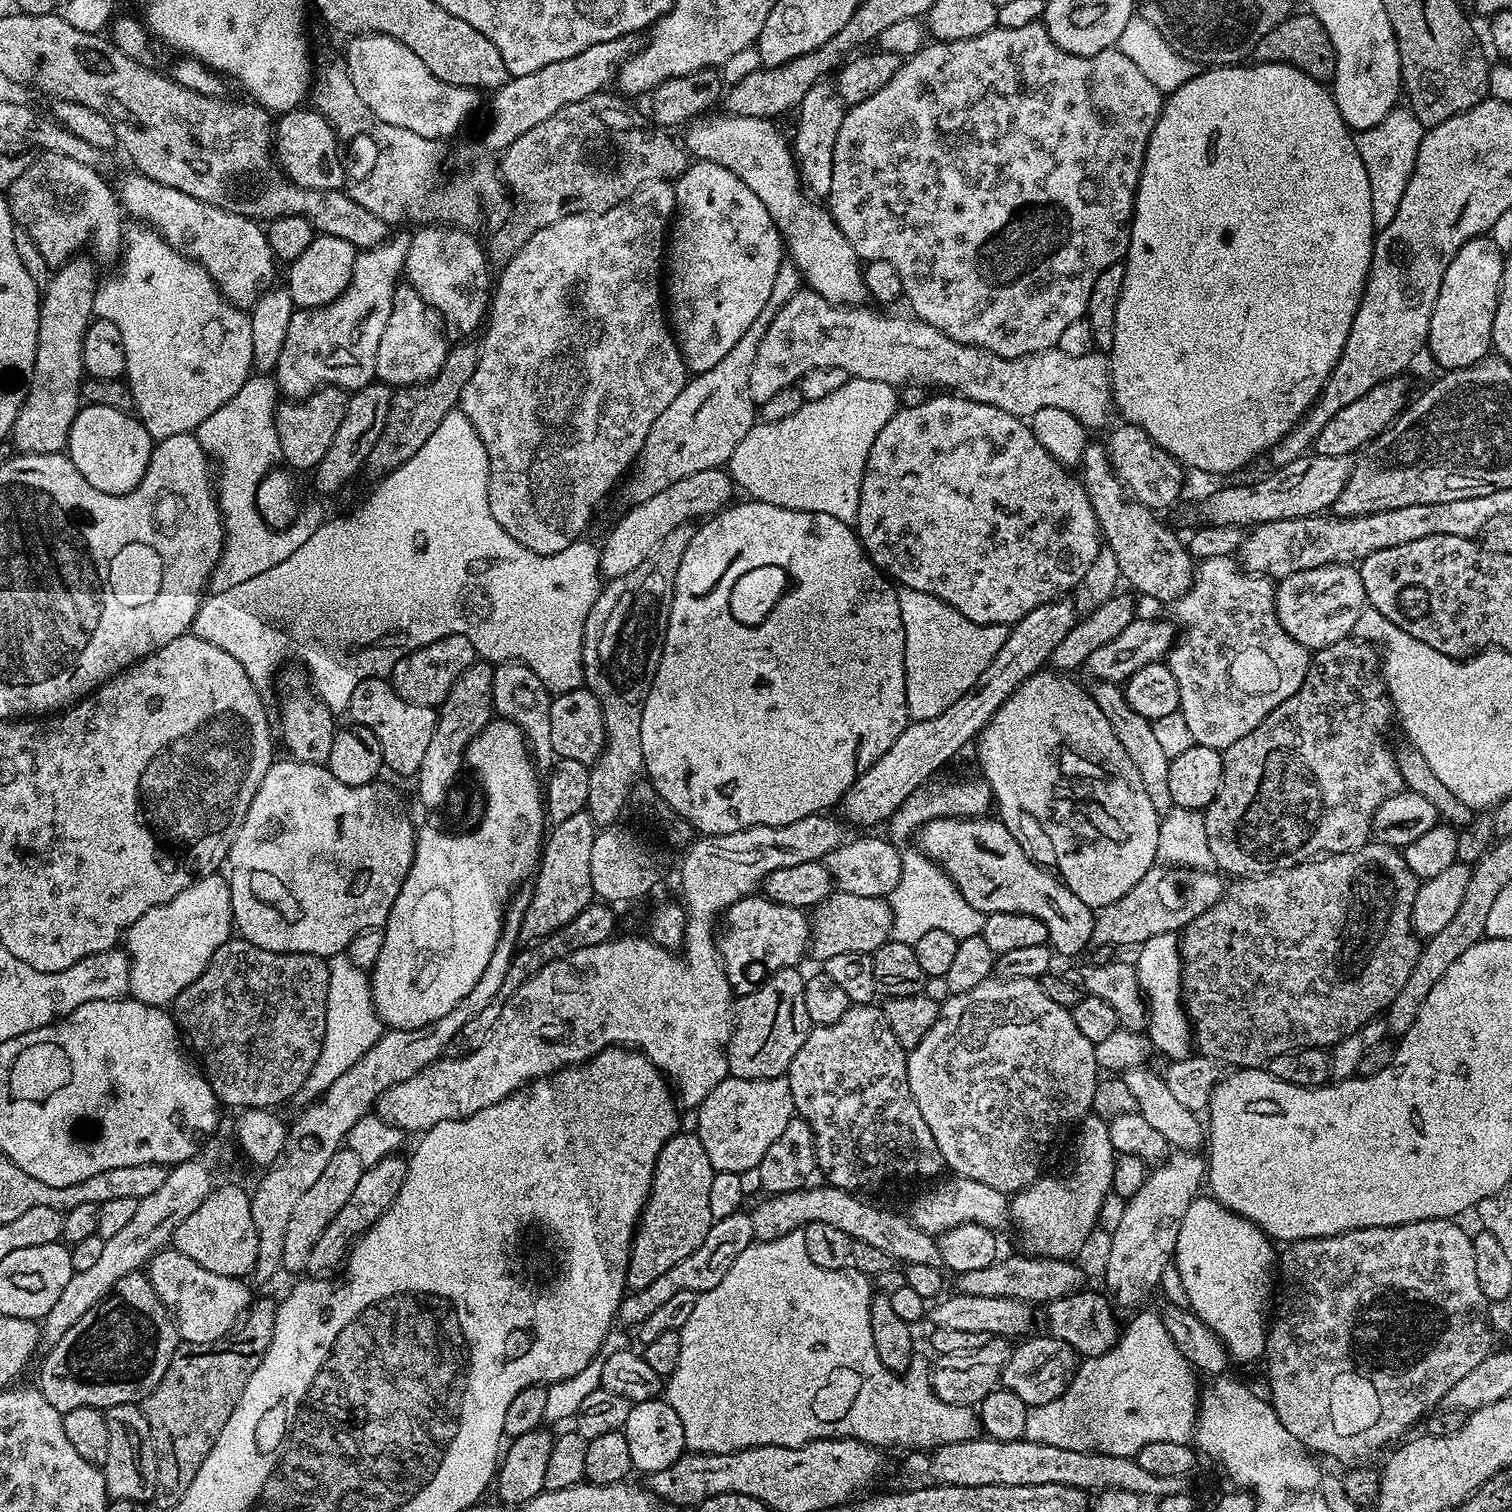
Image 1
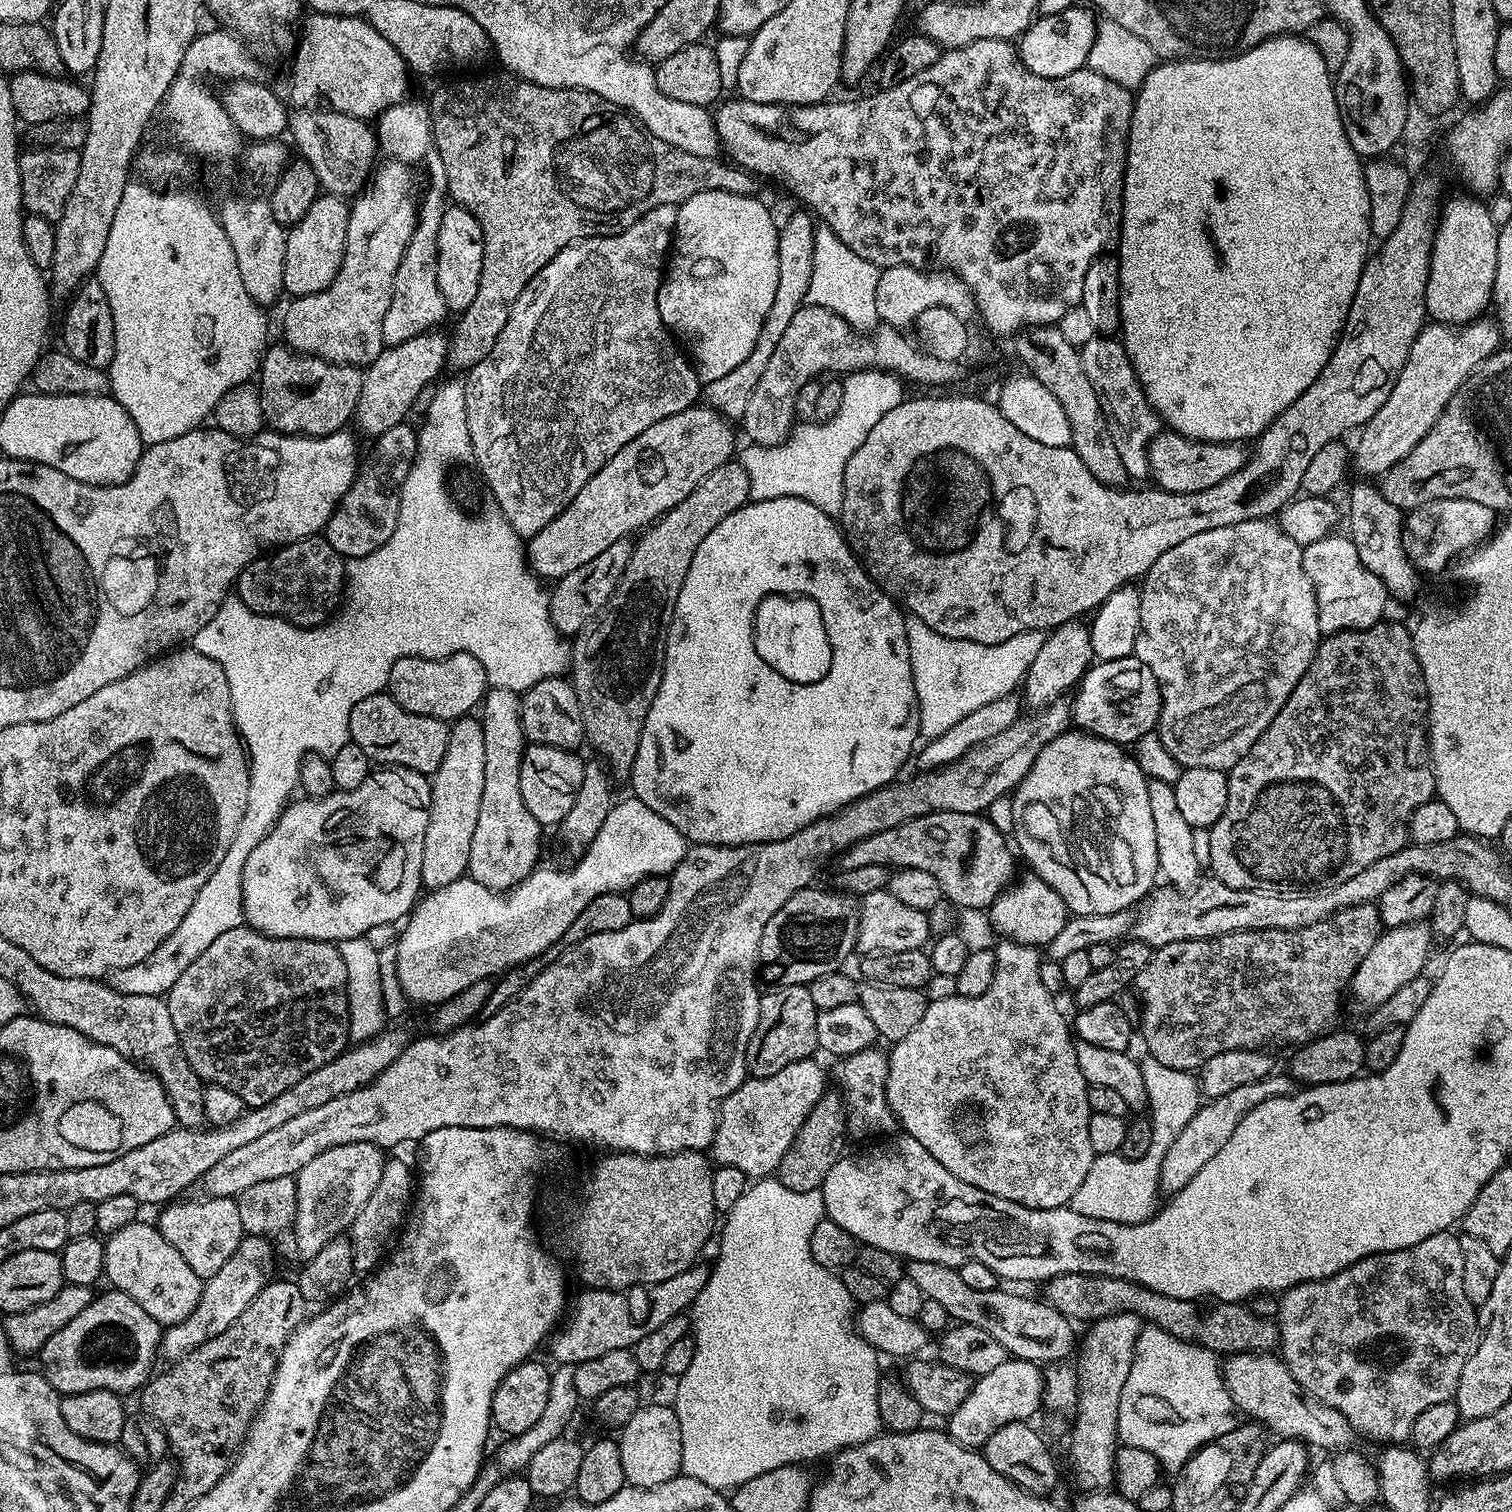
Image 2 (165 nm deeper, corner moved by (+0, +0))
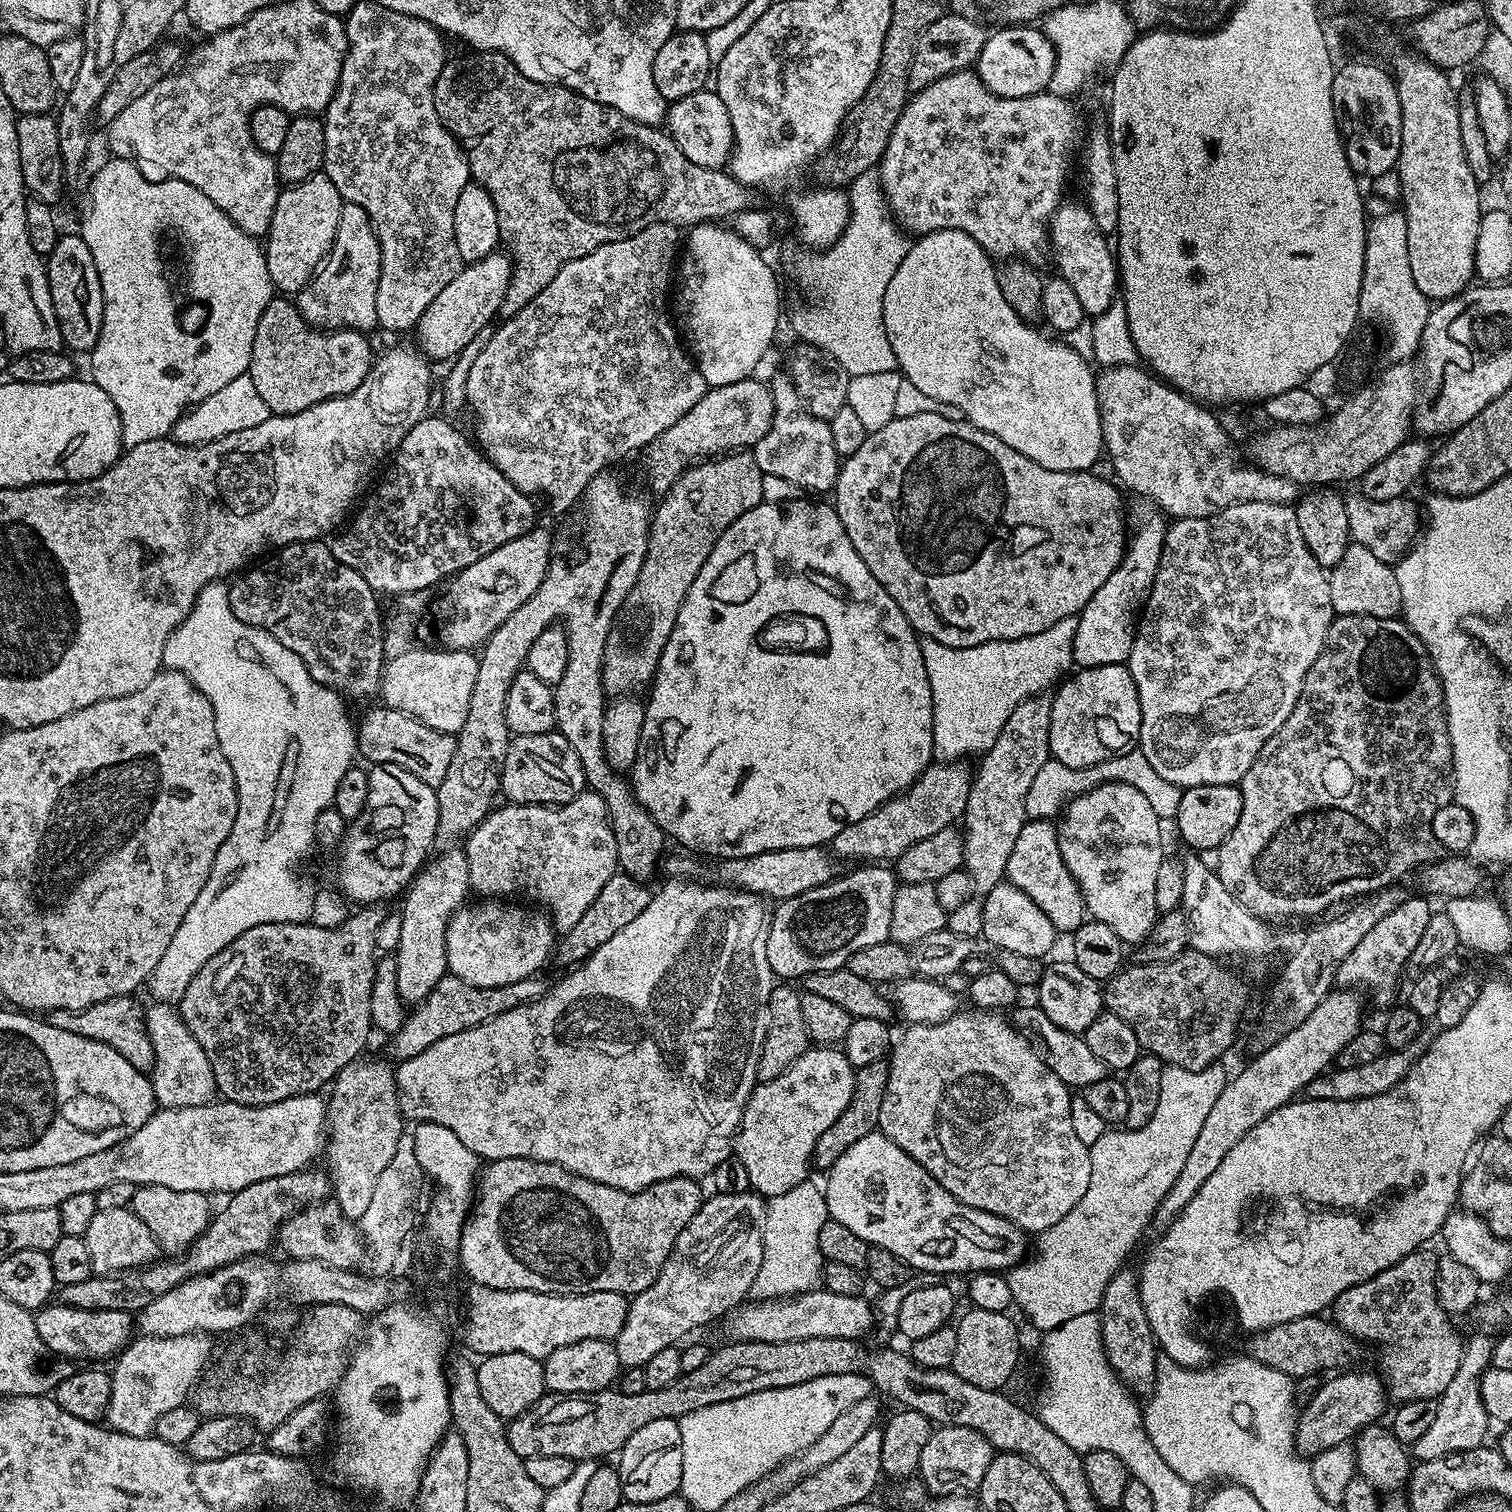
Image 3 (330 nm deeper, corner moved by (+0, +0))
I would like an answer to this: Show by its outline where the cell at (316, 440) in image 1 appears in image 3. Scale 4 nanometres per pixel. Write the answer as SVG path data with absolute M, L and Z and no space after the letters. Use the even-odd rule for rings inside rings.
M273 298L266 310L262 310L262 318L258 318L258 330L254 330L254 346L246 375L254 382L258 398L266 402L269 413L277 416L298 414L302 410L310 410L310 406L318 406L318 402L345 396L362 386L374 363L374 351L368 339L365 333L356 332L352 328L314 328L304 321L291 299Z

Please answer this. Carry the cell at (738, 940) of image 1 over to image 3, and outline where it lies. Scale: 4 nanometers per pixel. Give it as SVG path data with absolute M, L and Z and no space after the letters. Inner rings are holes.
M888 866L853 868L856 869L845 876L837 875L828 884L806 890L806 894L798 894L798 898L782 900L775 905L771 913L772 925L766 938L766 958L770 958L773 977L796 982L815 972L838 970L845 967L849 958L858 954L858 950L866 950L866 946L889 939L890 914L894 910L894 894L898 887L895 871Z

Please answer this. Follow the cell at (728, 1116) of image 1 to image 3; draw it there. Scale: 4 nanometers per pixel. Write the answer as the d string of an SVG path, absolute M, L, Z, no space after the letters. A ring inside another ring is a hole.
M809 1046L785 1072L778 1074L778 1078L757 1083L744 1107L740 1129L737 1130L734 1141L734 1154L742 1166L746 1166L751 1191L757 1196L771 1198L785 1194L809 1179L808 1168L813 1167L814 1146L818 1146L822 1134L826 1134L826 1130L838 1122L838 1114L850 1106L855 1081L856 1069L839 1047Z

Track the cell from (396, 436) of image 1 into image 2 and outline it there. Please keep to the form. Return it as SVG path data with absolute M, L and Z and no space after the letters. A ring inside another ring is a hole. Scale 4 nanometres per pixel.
M499 70L493 76L476 76L473 80L464 80L468 78L456 78L453 84L444 84L428 104L428 115L432 117L432 138L435 151L438 153L441 162L444 164L444 173L448 183L447 195L452 204L460 204L474 218L480 220L482 226L482 238L484 239L484 249L482 250L482 282L478 282L478 294L474 302L464 312L459 313L456 329L450 332L450 343L448 346L447 367L461 368L467 370L472 368L490 350L494 350L494 342L498 342L498 334L502 334L502 326L506 326L506 318L510 318L510 310L514 302L518 302L518 294L546 266L546 262L551 260L561 252L566 246L577 244L579 240L585 240L591 236L613 236L638 222L654 206L663 204L679 205L686 198L690 198L696 192L705 192L706 190L726 190L730 194L740 194L742 196L751 196L757 190L757 177L753 173L745 172L742 168L737 168L731 162L725 162L720 158L711 156L699 156L698 154L686 154L686 150L678 150L670 146L670 142L662 142L662 138L654 138L635 116L624 111L623 108L614 106L614 102L606 102L593 92L584 92L580 88L543 88L534 82L522 79L510 71Z

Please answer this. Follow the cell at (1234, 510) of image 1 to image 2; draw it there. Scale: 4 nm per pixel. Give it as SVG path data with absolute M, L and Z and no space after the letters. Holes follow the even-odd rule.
M1477 318L1459 326L1425 323L1418 338L1414 338L1414 346L1410 346L1410 354L1406 354L1406 366L1402 366L1398 382L1394 382L1394 390L1390 390L1390 398L1382 402L1382 410L1367 420L1355 437L1356 448L1354 444L1350 464L1364 475L1361 477L1383 477L1395 464L1402 462L1402 458L1426 438L1430 426L1438 422L1442 410L1446 410L1450 398L1454 398L1468 375L1487 356L1498 351L1502 344L1500 326L1495 319L1488 319Z

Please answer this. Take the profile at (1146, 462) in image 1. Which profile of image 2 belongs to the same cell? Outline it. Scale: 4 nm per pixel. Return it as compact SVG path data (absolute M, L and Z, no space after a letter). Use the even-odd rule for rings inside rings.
M1161 430L1150 442L1148 447L1148 471L1155 487L1164 492L1174 494L1194 494L1198 490L1210 490L1210 486L1218 486L1222 478L1228 478L1248 461L1249 453L1244 452L1245 445L1240 442L1229 442L1226 444L1213 444L1207 440L1192 440L1181 432Z

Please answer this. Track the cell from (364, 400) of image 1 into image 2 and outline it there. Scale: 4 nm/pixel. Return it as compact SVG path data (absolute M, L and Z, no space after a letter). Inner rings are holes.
M433 330L424 332L418 338L410 338L410 342L401 344L389 344L385 347L374 362L363 369L364 377L362 378L362 394L358 394L358 406L354 417L354 424L357 424L369 438L375 438L386 434L390 426L398 426L409 419L408 411L412 408L412 403L419 398L424 392L424 387L439 374L445 371L448 363L448 346L450 343L447 335L443 336L443 331Z

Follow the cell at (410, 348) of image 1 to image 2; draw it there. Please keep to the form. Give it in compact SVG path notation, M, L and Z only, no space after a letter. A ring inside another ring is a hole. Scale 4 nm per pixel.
M406 98L400 104L390 106L380 113L374 124L378 148L380 152L385 152L385 157L417 166L432 155L428 160L428 189L424 192L424 200L422 196L418 204L416 229L406 246L406 254L402 254L398 274L394 274L390 307L386 310L386 318L382 318L385 345L410 342L410 338L418 338L424 332L439 329L446 317L442 290L438 290L438 230L442 226L448 183L443 162L439 155L433 154L432 117L428 115L428 104L419 104L412 99Z

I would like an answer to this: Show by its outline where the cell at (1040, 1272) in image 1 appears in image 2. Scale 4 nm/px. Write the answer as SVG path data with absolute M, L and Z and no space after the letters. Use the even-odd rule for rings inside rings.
M1083 1272L1054 1276L1043 1285L1043 1288L1047 1303L1073 1322L1079 1320L1095 1322L1107 1316L1129 1312L1149 1325L1166 1330L1168 1334L1174 1334L1187 1344L1197 1344L1217 1354L1271 1353L1280 1342L1277 1321L1257 1314L1251 1307L1240 1302L1234 1304L1216 1302L1213 1303L1213 1308L1199 1308L1196 1300L1170 1298L1166 1294L1158 1294L1129 1280L1113 1276L1089 1276Z

